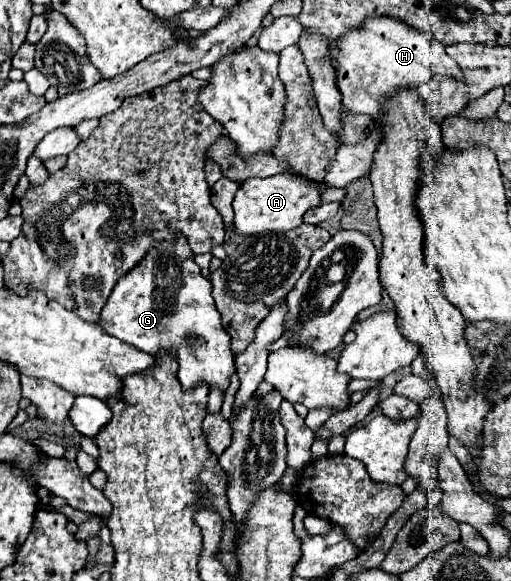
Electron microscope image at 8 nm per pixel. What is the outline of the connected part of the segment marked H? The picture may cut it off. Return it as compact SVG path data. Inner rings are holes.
M367 17L365 25L349 29L337 41L337 87L343 95L343 107L349 113L365 113L375 121L389 95L399 87L419 87L431 75L451 75L461 79L459 65L445 53L445 47L429 33L411 29L397 17Z

